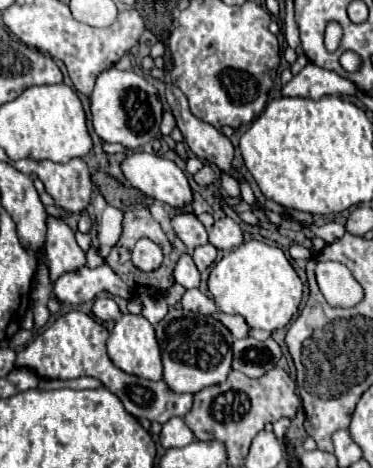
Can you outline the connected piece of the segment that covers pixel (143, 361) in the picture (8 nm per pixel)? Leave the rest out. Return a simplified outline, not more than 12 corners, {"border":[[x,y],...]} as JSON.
{"border":[[125,314],[113,326],[107,352],[127,374],[161,380],[155,330]]}

